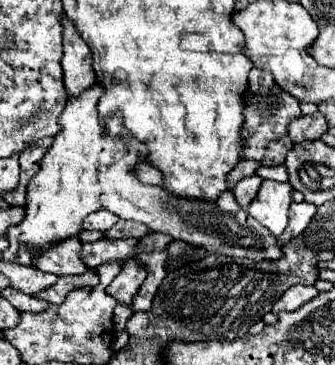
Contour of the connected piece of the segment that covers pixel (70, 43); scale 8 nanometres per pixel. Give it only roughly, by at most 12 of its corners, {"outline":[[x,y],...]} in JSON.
{"outline":[[65,18],[63,84],[69,98],[93,86],[89,48]]}

